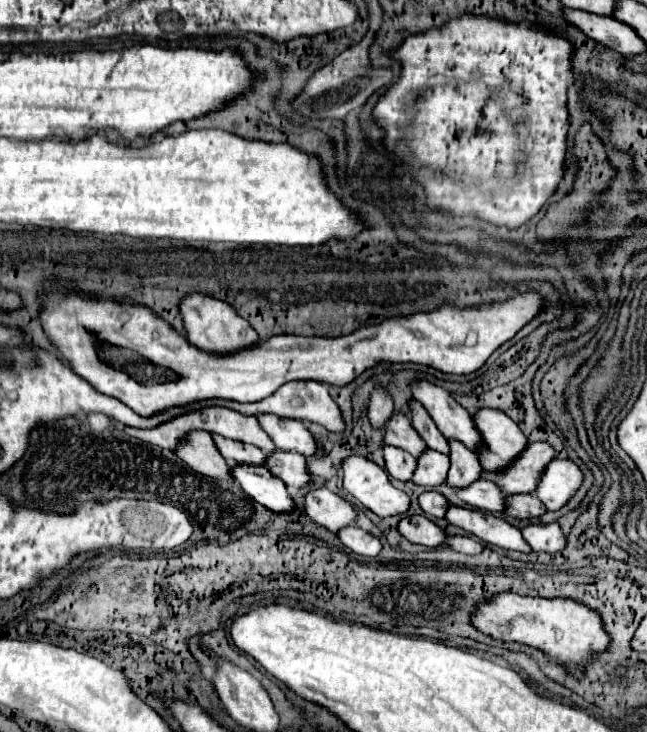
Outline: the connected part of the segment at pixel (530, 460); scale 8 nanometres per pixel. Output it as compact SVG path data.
M529 442L529 448L509 464L509 468L501 468L501 472L481 470L481 480L493 480L493 484L501 484L505 494L519 494L519 492L533 492L543 472L545 464L555 456L553 448L545 442Z

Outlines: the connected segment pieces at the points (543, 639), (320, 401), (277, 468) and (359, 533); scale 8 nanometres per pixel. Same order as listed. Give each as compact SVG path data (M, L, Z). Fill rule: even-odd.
M499 592L499 594L493 594L491 598L485 598L483 602L475 604L475 612L471 614L471 626L475 630L491 636L493 640L519 642L525 646L533 646L533 648L541 650L549 660L555 660L567 672L575 664L579 668L579 672L585 674L587 666L597 656L605 654L609 650L609 644L611 644L611 636L609 636L609 632L605 632L601 614L597 614L595 608L581 604L579 600L569 600L569 598L549 600L549 598L529 598L529 596L519 596L519 594L511 594L511 592Z
M293 380L293 382L287 382L285 386L281 386L273 396L267 396L265 400L259 400L259 402L253 402L253 404L237 404L237 402L231 400L227 404L227 408L239 410L243 414L253 414L253 416L259 414L259 412L273 412L273 414L283 416L283 418L311 420L311 422L317 422L317 424L325 426L331 432L341 432L343 426L345 426L337 404L333 402L333 398L327 392L327 386L317 382L317 380Z
M279 448L267 456L265 466L273 476L283 480L289 486L303 486L309 482L309 474L305 468L305 456L297 452L281 452Z
M359 526L343 528L341 532L337 532L337 536L355 554L361 554L361 556L377 556L381 552L381 542L373 534L361 530Z

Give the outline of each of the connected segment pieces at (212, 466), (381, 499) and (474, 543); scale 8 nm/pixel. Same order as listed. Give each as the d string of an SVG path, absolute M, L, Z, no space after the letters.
M191 432L185 436L185 444L177 448L177 456L199 474L223 480L229 478L229 466L215 448L209 432Z
M349 456L343 460L341 464L341 472L343 472L343 488L357 498L365 508L369 508L371 512L375 512L377 516L385 518L385 516L397 516L403 514L409 508L409 498L405 492L397 490L389 480L387 480L387 472L377 466L373 460L365 458L365 456Z
M447 536L445 544L457 552L463 552L463 554L479 554L483 550L483 544L471 536Z

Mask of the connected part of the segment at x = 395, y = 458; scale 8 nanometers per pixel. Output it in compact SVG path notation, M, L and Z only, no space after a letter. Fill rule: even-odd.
M383 446L383 458L385 458L385 468L393 478L411 480L417 460L413 460L409 452L393 448L393 446Z

